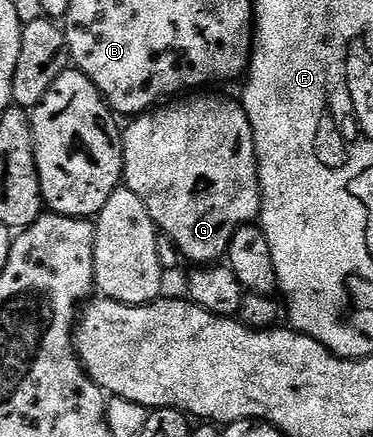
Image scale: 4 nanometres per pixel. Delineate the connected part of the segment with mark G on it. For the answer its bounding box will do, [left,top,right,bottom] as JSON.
[122,95,259,267]

